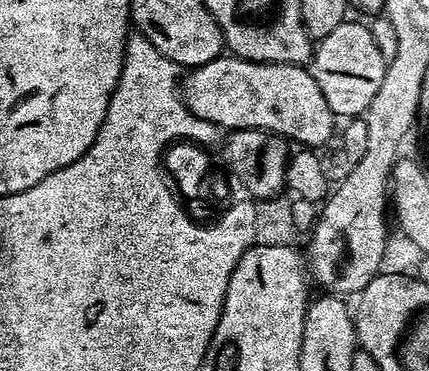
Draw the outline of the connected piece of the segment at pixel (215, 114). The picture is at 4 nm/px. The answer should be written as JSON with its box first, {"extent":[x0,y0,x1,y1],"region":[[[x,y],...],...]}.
{"extent":[179,54,335,150],"region":[[[222,54],[215,57],[211,62],[200,64],[197,68],[192,69],[188,73],[189,77],[184,77],[183,83],[180,85],[179,91],[182,100],[185,101],[187,110],[191,110],[191,114],[195,114],[199,118],[203,118],[207,122],[216,124],[221,130],[236,130],[239,128],[262,128],[265,132],[273,132],[276,136],[284,136],[286,141],[292,142],[297,146],[304,146],[309,150],[320,149],[320,144],[325,144],[333,136],[333,122],[335,122],[335,115],[329,109],[327,98],[324,97],[323,92],[319,88],[319,82],[313,77],[312,71],[308,67],[299,64],[256,64],[250,60],[244,60],[232,54]]]}

